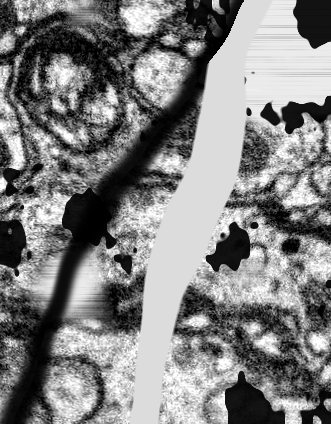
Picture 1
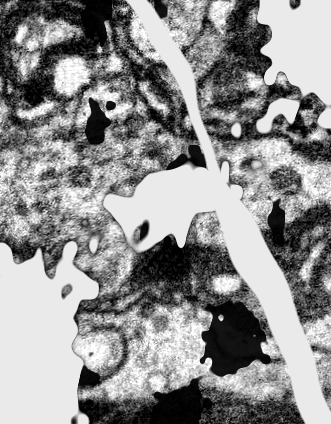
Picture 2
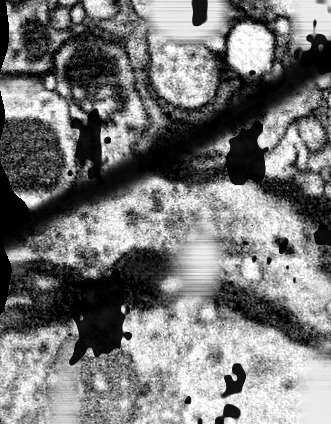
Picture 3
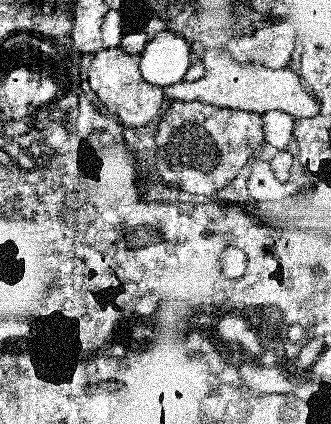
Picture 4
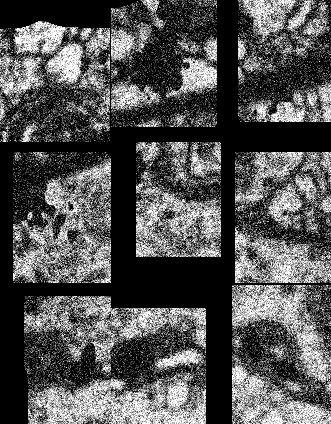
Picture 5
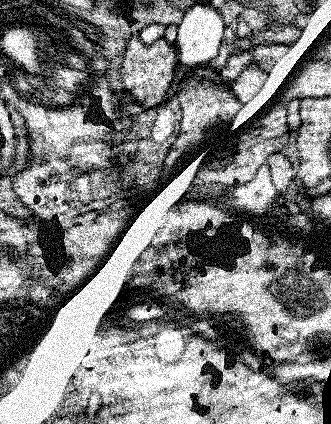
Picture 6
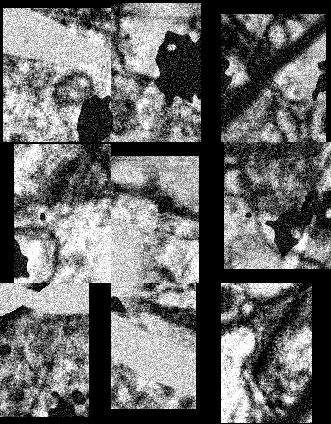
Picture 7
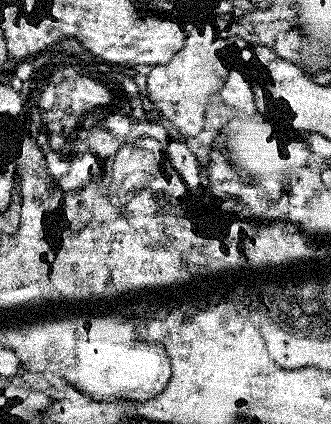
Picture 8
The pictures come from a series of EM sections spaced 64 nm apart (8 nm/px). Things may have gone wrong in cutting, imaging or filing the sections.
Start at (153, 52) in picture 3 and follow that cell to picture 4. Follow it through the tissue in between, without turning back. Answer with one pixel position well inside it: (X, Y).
(115, 76)

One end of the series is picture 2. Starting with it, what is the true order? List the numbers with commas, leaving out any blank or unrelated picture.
2, 8, 7, 4, 1, 5, 6, 3

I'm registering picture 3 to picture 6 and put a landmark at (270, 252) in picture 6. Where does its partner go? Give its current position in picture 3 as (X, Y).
(309, 219)

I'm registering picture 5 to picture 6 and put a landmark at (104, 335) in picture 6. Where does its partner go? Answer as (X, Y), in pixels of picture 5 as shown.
(120, 398)

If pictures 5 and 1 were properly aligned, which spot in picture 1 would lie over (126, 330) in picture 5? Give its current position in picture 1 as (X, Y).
(104, 274)

